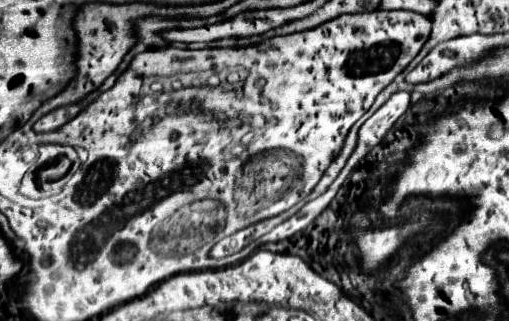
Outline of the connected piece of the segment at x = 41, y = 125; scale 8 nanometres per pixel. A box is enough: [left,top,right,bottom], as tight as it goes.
[33,85,107,133]

